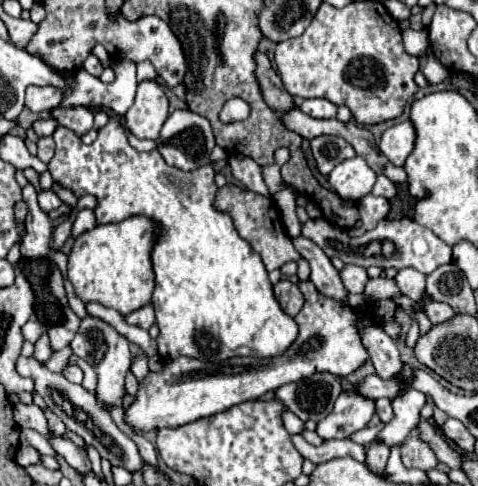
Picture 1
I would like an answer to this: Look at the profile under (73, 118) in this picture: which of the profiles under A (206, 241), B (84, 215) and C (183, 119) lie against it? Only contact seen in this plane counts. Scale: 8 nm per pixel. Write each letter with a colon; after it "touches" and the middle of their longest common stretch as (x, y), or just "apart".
A: touches (71, 130)
B: apart
C: apart

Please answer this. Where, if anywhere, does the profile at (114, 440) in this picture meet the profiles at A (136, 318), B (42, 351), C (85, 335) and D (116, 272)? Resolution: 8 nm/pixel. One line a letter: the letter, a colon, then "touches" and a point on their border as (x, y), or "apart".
A: apart
B: touches (37, 360)
C: touches (100, 404)
D: apart

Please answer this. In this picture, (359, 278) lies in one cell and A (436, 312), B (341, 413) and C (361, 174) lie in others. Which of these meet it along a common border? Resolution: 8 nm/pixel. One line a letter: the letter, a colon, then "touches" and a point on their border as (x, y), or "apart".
A: apart
B: apart
C: apart

